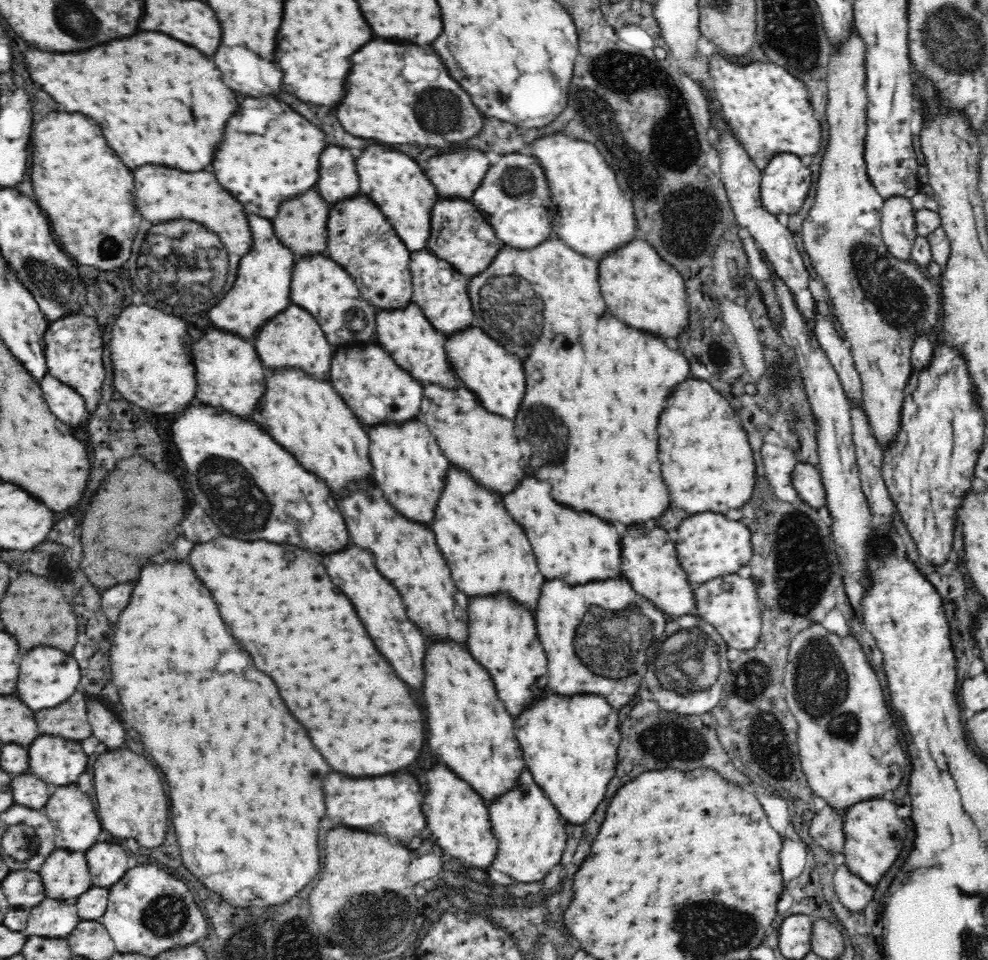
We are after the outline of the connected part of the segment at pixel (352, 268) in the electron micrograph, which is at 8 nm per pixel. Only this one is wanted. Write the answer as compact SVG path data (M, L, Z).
M358 194L331 205L327 232L327 256L348 271L364 300L380 311L403 309L411 303L413 280L409 262L412 253L372 199Z

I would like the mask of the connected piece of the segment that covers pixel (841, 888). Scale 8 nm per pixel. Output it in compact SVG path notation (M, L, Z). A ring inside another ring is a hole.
M845 864L836 867L833 883L838 900L850 912L862 912L874 896L875 888L852 874Z

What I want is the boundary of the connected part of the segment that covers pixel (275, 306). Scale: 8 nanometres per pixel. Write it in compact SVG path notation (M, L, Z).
M250 214L248 220L254 236L254 246L240 259L234 286L224 295L224 300L208 312L210 322L216 328L224 332L236 332L238 336L244 336L244 340L256 336L256 332L264 324L290 306L292 273L295 267L294 253L284 247L274 235L272 222L254 214Z

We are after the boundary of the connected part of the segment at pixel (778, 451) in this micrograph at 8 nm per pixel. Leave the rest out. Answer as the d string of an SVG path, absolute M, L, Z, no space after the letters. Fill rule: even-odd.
M764 443L760 450L763 477L769 481L773 493L781 502L794 504L801 499L792 482L792 471L799 462L792 450Z

